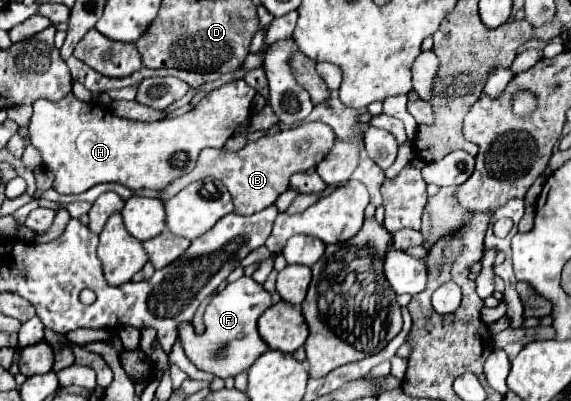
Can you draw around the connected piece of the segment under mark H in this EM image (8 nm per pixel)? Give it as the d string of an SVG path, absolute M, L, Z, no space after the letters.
M234 80L230 84L220 86L218 90L212 90L188 114L182 114L176 118L164 118L160 122L136 122L136 120L120 118L112 112L104 114L98 104L92 104L92 102L86 104L70 92L58 102L36 100L32 104L34 112L32 112L32 118L28 124L30 142L34 148L40 150L44 164L54 172L56 180L54 180L52 188L58 190L60 194L80 194L102 182L120 182L120 184L128 186L130 190L142 190L142 188L164 190L172 180L194 170L198 154L204 146L220 148L226 144L228 138L234 136L234 130L240 124L244 124L252 114L250 106L252 106L254 94L256 92L244 80Z

